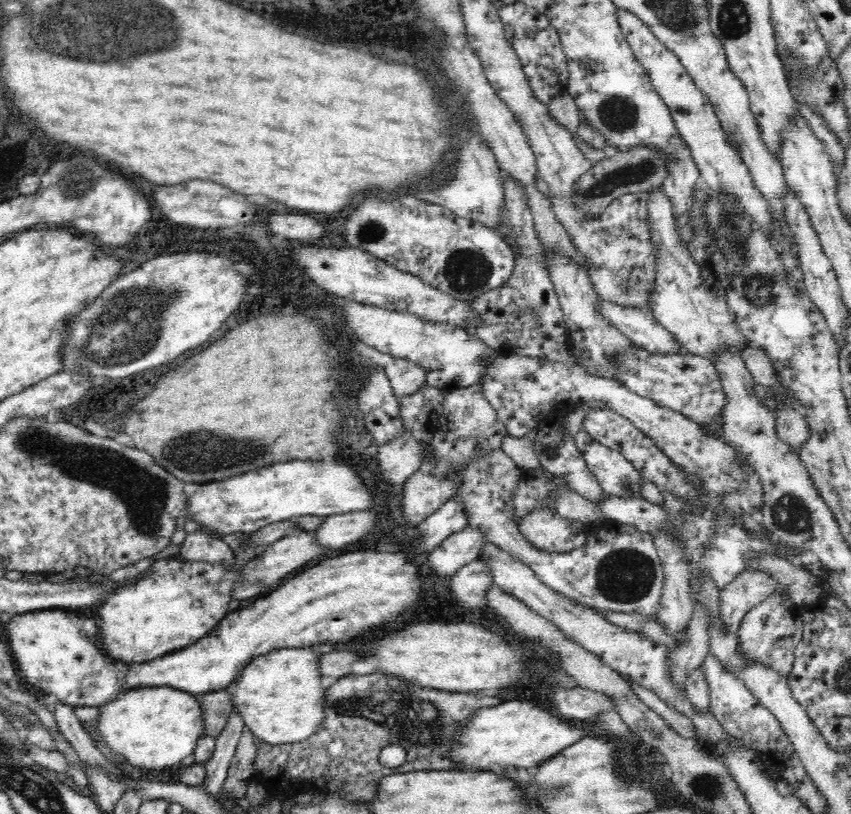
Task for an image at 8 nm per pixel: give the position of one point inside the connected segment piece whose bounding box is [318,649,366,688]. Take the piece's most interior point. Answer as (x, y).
(334, 666)

